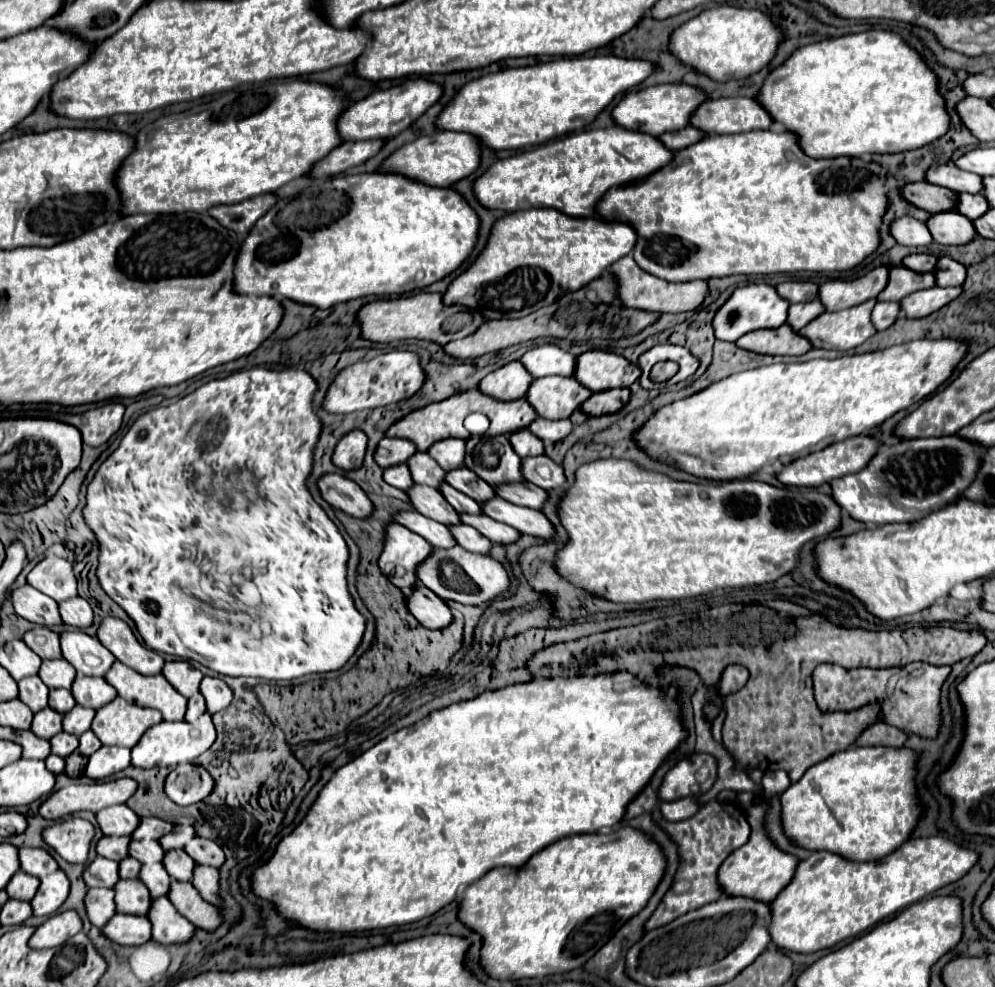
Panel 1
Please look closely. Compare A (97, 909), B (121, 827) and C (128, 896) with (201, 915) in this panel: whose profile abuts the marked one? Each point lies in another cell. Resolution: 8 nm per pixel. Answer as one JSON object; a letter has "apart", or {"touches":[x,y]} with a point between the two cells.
{"A":"apart","B":"apart","C":"apart"}

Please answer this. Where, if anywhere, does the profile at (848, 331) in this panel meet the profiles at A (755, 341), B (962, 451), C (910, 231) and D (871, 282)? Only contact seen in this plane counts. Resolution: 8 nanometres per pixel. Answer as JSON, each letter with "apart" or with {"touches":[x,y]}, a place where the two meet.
{"A":{"touches":[807,339]},"B":"apart","C":"apart","D":{"touches":[851,306]}}

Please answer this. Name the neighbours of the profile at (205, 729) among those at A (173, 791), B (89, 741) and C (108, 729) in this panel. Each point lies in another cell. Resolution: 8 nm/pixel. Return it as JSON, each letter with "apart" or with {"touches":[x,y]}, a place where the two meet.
{"A":{"touches":[182,763]},"B":"apart","C":{"touches":[145,732]}}

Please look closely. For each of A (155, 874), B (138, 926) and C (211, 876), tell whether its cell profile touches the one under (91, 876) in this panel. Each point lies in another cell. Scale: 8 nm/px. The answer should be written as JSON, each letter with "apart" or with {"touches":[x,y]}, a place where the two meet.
{"A":"apart","B":"apart","C":"apart"}

